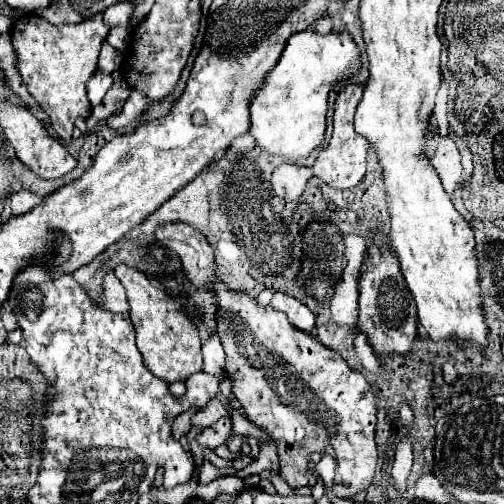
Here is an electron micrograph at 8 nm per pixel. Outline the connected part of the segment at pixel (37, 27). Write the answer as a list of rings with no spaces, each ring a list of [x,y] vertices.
[[[25,15],[11,25],[11,45],[17,55],[17,69],[33,99],[49,113],[53,129],[64,143],[73,139],[77,117],[91,115],[85,83],[97,71],[97,57],[109,33],[109,27],[101,17],[103,15],[95,15],[77,25],[51,25],[41,17]]]

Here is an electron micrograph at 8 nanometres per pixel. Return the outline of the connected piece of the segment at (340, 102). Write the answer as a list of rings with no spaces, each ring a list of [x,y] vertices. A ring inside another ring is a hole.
[[[349,83],[337,97],[335,113],[333,113],[333,137],[325,149],[319,151],[317,163],[313,165],[313,175],[323,179],[327,185],[337,187],[337,189],[351,189],[361,182],[366,173],[366,155],[369,150],[369,143],[361,139],[361,135],[355,133],[353,129],[353,115],[359,105],[359,97],[363,95],[363,87]]]

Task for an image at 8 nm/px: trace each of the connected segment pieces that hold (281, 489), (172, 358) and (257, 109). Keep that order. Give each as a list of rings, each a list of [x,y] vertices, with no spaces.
[[[269,470],[261,473],[260,478],[269,479],[273,483],[277,493],[280,495],[289,496],[295,493],[294,489],[289,489],[289,485],[287,485],[287,482],[282,477],[280,477],[280,475],[272,475],[272,472]]]
[[[117,265],[117,277],[127,289],[130,319],[136,332],[136,345],[143,355],[145,367],[165,383],[187,381],[193,373],[201,371],[201,339],[195,323],[161,291],[161,283],[149,273],[135,267]]]
[[[301,31],[289,37],[285,51],[275,65],[275,69],[269,73],[265,87],[255,95],[251,103],[251,133],[259,147],[267,149],[271,155],[279,155],[285,159],[301,159],[311,155],[323,139],[327,129],[327,99],[333,89],[333,85],[351,81],[361,71],[361,53],[355,45],[353,37],[349,33],[317,33],[317,31]]]

